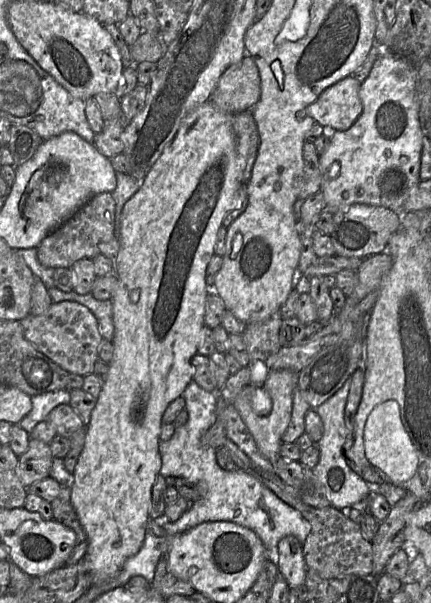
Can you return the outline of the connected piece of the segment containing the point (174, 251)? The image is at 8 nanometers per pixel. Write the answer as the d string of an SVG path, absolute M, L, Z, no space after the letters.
M208 101L196 107L184 117L176 136L141 181L139 189L125 203L122 210L119 233L119 264L116 273L117 287L112 296L113 356L108 363L108 372L91 413L90 422L86 425L85 444L72 473L71 485L71 503L86 534L87 549L83 560L89 564L89 574L93 585L107 583L115 578L124 562L135 555L143 545L147 533L147 524L150 520L149 509L152 487L160 474L162 465L159 453L159 436L163 424L162 416L167 406L176 398L181 397L188 384L193 380L195 367L192 359L197 354L200 332L204 326L205 300L208 295L206 270L214 255L217 233L222 226L223 219L230 211L235 209L243 210L246 207L244 172L247 162L246 158L238 153L237 138L233 130L233 114L235 113L227 113L216 108Z

